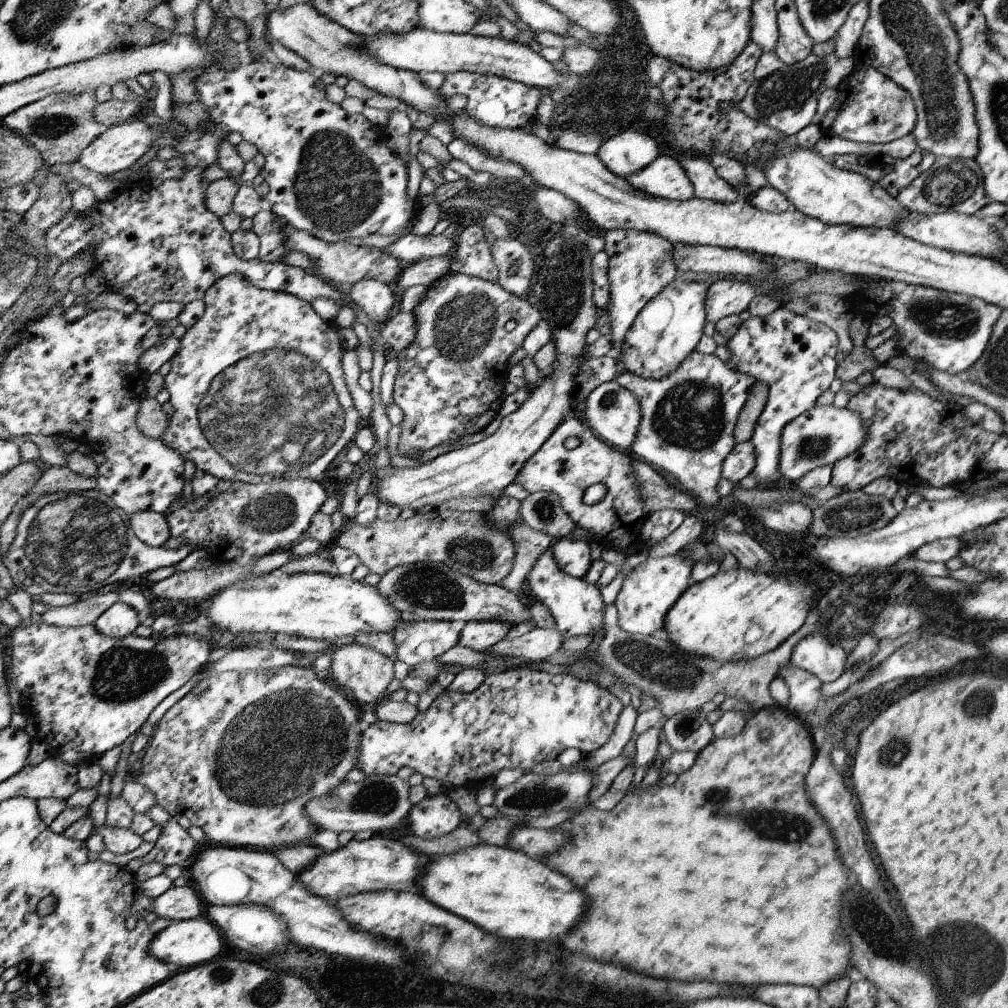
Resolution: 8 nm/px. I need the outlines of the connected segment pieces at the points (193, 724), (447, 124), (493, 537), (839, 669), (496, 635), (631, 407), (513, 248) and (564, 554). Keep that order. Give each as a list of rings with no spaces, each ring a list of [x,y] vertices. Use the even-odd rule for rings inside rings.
[[[281,666],[281,668],[257,668],[257,670],[243,670],[243,672],[223,672],[209,676],[207,680],[201,680],[199,686],[195,686],[189,694],[185,694],[181,700],[177,700],[157,722],[153,728],[151,740],[147,750],[141,754],[141,772],[135,778],[137,784],[145,784],[147,790],[151,790],[157,796],[157,804],[175,818],[185,816],[191,826],[199,828],[207,844],[221,846],[221,848],[243,848],[243,850],[259,850],[259,852],[271,852],[283,846],[297,846],[297,844],[311,844],[311,838],[321,832],[319,826],[315,826],[303,806],[309,800],[317,800],[321,796],[327,796],[333,792],[333,788],[339,788],[339,784],[345,782],[345,776],[355,768],[359,758],[359,710],[349,704],[335,688],[329,688],[327,682],[321,680],[319,674],[315,674],[313,668],[301,668],[301,666]],[[229,704],[247,704],[241,714],[237,714],[233,720],[229,720]],[[221,720],[229,720],[229,724],[221,724]]]
[[[447,96],[447,116],[443,116],[445,120],[435,120],[435,124],[429,126],[429,130],[415,130],[411,126],[409,132],[409,162],[407,162],[407,196],[409,198],[417,198],[419,192],[419,184],[423,180],[423,166],[417,164],[417,152],[419,152],[419,140],[423,136],[433,136],[437,138],[441,144],[449,144],[453,140],[453,124],[449,120],[451,114],[463,112],[467,106],[467,98],[465,96]]]
[[[433,508],[425,514],[413,514],[407,520],[383,522],[379,518],[371,520],[371,524],[351,524],[343,534],[333,538],[333,546],[351,550],[359,564],[363,564],[371,574],[387,574],[395,566],[409,566],[417,562],[443,562],[453,572],[469,576],[471,580],[495,586],[499,584],[513,568],[515,546],[509,538],[507,530],[487,530],[483,516],[477,512],[453,512]]]
[[[809,634],[801,638],[791,650],[789,664],[801,668],[825,682],[837,680],[845,672],[847,656],[839,646],[827,642],[823,634]]]
[[[467,622],[463,626],[463,630],[459,632],[459,646],[469,648],[473,652],[487,652],[493,644],[497,644],[499,640],[503,640],[509,634],[509,628],[513,624],[507,622]]]
[[[615,380],[599,384],[585,398],[585,410],[583,410],[585,426],[591,430],[591,434],[597,440],[615,448],[617,452],[629,452],[631,450],[631,444],[635,444],[639,420],[641,420],[641,408],[639,408],[637,398],[627,388],[619,386]]]
[[[495,240],[491,246],[493,264],[497,268],[497,284],[511,296],[523,296],[531,288],[533,256],[517,240]]]
[[[579,526],[573,530],[573,540],[555,540],[551,544],[551,556],[555,558],[557,568],[561,568],[567,576],[575,580],[583,580],[587,570],[591,568],[591,550],[589,538],[591,534]]]

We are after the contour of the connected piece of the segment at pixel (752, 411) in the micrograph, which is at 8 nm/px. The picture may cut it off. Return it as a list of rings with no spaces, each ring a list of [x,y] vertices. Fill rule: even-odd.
[[[755,382],[755,384],[751,386],[751,390],[749,390],[747,402],[745,402],[743,410],[739,412],[739,420],[737,420],[735,430],[733,430],[735,444],[739,444],[739,442],[749,442],[749,438],[753,436],[755,424],[757,424],[757,420],[759,420],[759,414],[761,414],[761,410],[763,410],[765,404],[767,404],[767,398],[769,398],[769,384]]]

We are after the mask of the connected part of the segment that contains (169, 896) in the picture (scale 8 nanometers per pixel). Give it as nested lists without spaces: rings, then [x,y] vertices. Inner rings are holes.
[[[193,884],[175,888],[171,886],[161,896],[155,898],[153,916],[149,918],[167,918],[167,920],[193,920],[205,914],[205,902],[201,900]]]

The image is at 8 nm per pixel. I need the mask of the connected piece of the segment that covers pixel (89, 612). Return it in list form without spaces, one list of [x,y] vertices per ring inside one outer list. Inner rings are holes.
[[[103,588],[97,594],[89,594],[71,606],[47,606],[47,612],[41,614],[41,622],[55,628],[83,628],[93,626],[93,622],[113,604],[119,604],[117,590]]]

